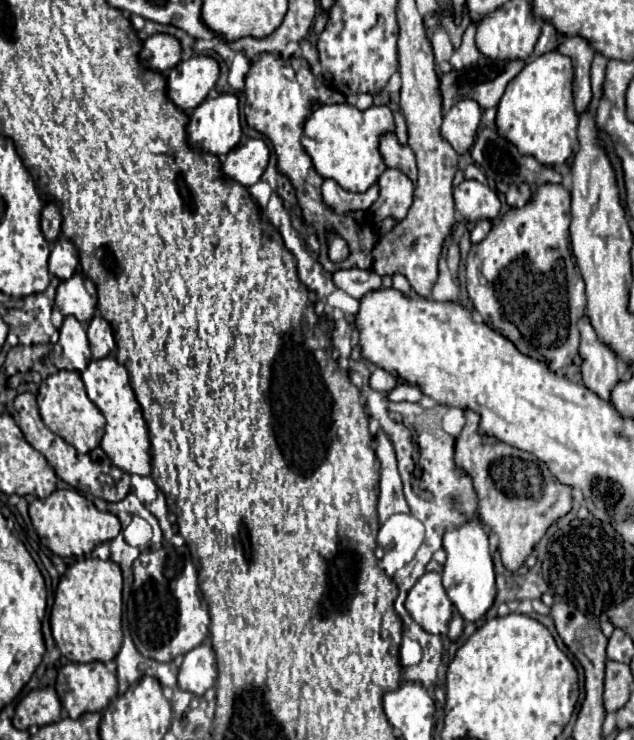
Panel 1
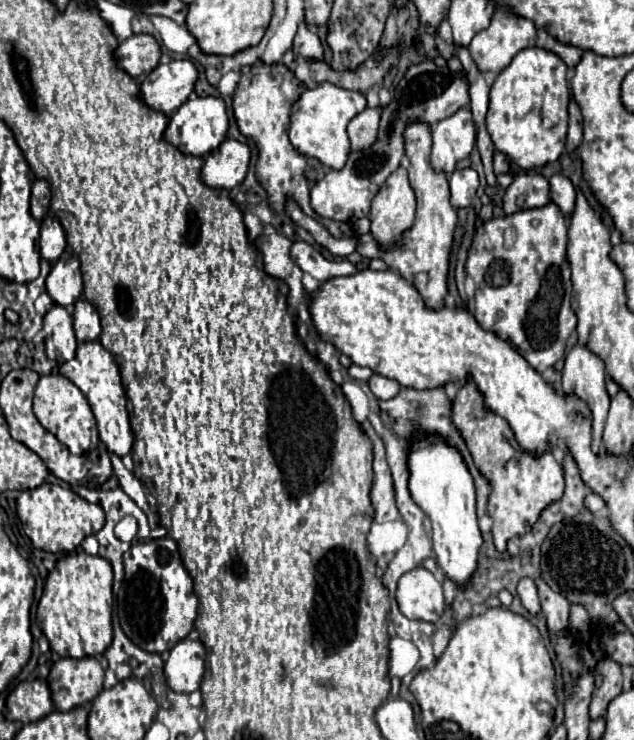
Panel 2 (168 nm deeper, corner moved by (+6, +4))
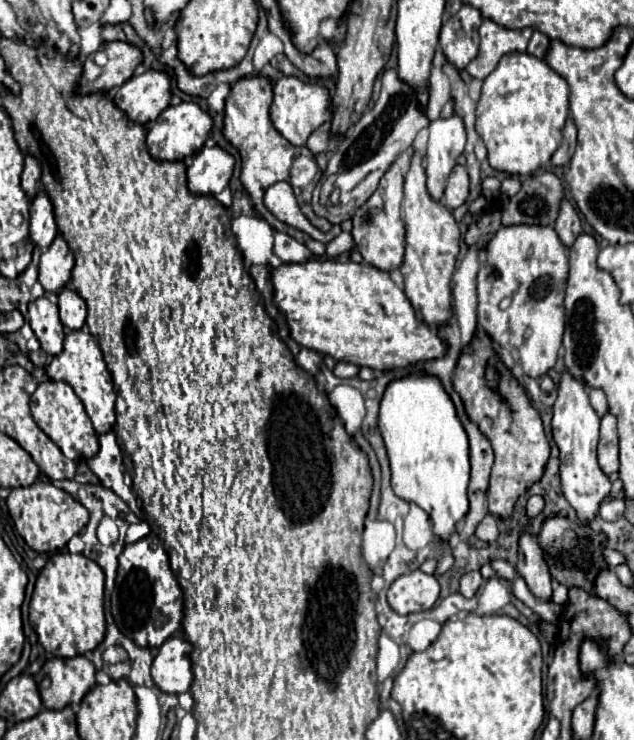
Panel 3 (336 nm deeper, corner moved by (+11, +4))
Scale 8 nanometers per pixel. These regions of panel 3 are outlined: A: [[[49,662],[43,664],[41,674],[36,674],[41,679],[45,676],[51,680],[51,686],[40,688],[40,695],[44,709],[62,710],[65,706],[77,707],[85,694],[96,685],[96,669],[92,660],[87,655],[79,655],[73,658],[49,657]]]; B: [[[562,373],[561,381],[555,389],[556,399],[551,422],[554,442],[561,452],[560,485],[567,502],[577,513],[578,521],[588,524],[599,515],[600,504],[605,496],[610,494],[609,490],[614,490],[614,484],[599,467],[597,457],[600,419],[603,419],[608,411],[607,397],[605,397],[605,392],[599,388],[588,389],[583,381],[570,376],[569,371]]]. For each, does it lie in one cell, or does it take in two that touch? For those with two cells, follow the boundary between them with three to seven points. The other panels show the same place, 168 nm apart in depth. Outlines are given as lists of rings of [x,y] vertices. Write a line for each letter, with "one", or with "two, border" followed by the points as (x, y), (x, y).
A: one
B: two, border (588, 389), (589, 403), (599, 419)

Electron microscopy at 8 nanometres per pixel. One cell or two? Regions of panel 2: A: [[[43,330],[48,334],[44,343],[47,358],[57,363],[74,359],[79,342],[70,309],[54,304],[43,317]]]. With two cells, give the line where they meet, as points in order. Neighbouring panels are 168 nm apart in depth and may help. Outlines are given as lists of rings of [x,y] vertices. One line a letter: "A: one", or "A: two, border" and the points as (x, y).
A: one

